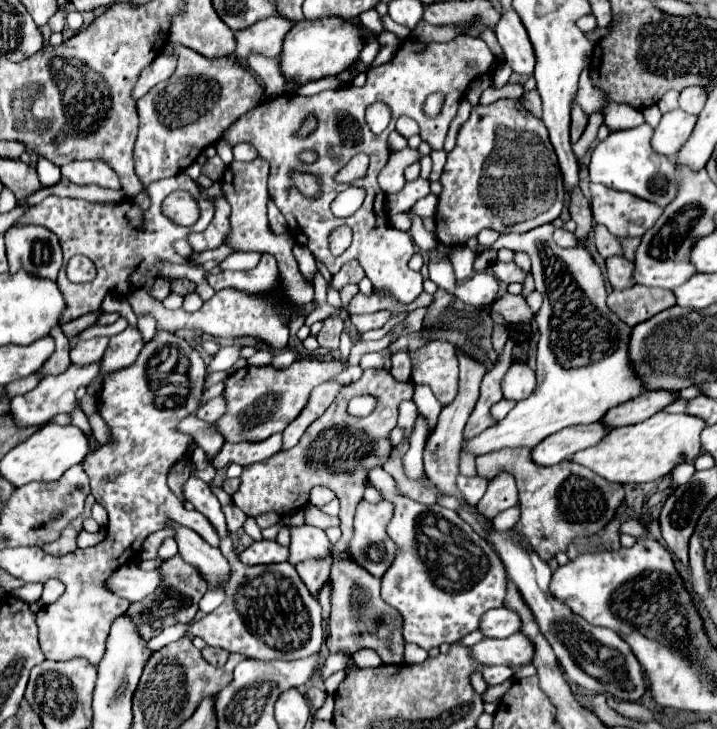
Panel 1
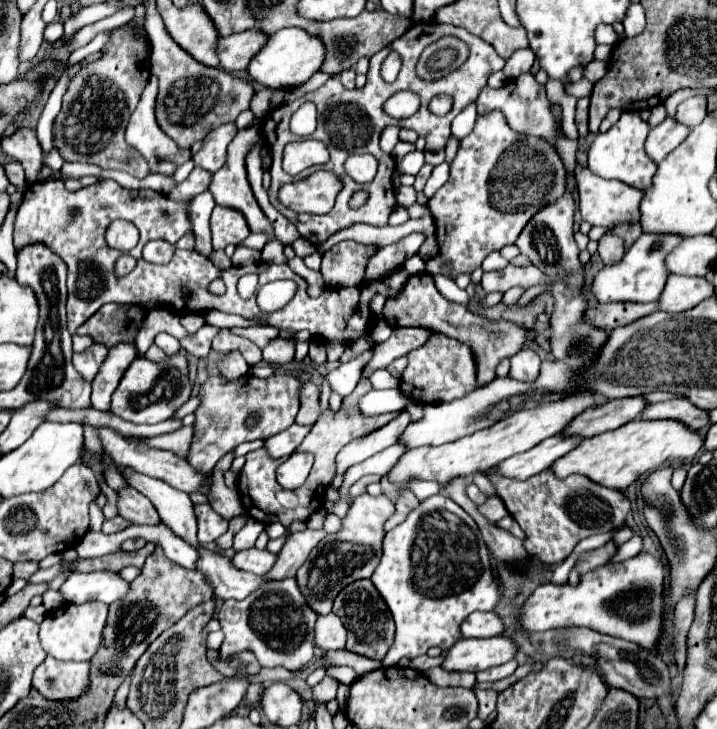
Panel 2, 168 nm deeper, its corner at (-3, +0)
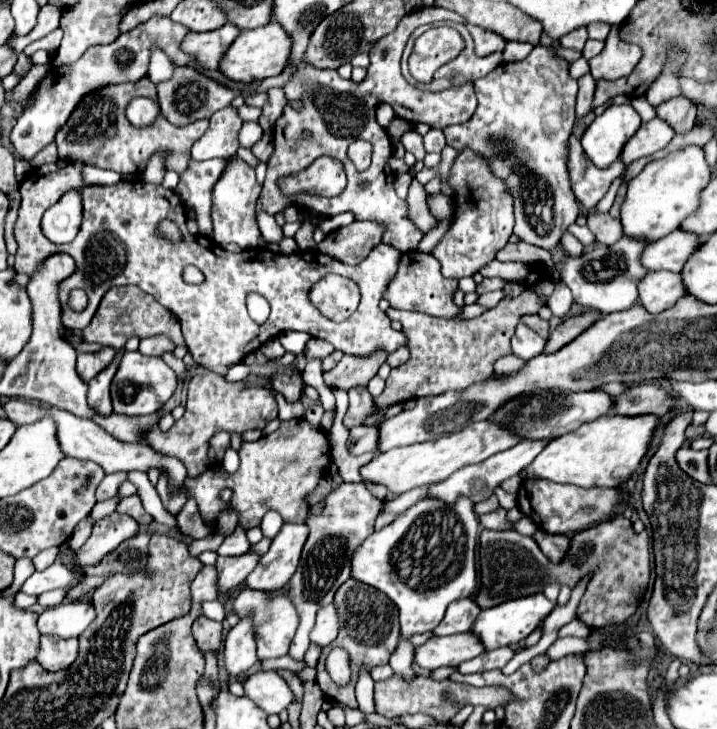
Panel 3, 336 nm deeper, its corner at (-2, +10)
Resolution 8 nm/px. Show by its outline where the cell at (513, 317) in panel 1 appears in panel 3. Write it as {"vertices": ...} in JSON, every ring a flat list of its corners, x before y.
{"vertices":[[376,352,374,356,366,358,344,356,332,370,324,372,324,382,330,390,350,390,358,384,368,384,382,366,380,358,386,358,384,352]]}

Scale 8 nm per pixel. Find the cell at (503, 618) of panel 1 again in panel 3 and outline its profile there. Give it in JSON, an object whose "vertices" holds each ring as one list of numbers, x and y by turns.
{"vertices":[[472,598,456,600,454,604,448,606,442,624,438,624,438,628,434,628,432,634,436,634,436,636,450,636,450,634,468,632,472,628,472,624,474,624,478,614,480,614,480,608,478,608,478,604]]}

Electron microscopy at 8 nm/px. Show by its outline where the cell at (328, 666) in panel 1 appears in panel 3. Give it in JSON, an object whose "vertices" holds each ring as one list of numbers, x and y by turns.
{"vertices":[[288,654,286,656,282,656,282,658,274,658,274,660,262,660,260,662,260,670,264,670,264,672,268,672,268,670,292,670,292,672,298,672,298,670,302,670,306,664,302,662,296,662,296,660,292,660]]}

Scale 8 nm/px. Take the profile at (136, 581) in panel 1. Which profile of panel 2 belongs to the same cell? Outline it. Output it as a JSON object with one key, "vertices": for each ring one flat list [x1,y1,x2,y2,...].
{"vertices":[[91,572,91,574,71,574,63,586,61,594,65,602,89,602,99,600,105,604,113,604,115,600,123,598,129,590,129,582,121,578,119,572]]}

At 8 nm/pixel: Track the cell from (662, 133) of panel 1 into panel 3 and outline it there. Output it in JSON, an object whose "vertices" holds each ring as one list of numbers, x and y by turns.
{"vertices":[[650,120,646,124,642,124,638,128,638,132,624,144,622,148,622,164,630,166,634,160,650,156,662,148,666,148,666,144,672,140,674,130,664,122,664,120]]}

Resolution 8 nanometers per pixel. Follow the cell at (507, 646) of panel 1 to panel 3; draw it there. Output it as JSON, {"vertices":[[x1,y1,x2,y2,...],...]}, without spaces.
{"vertices":[[466,632,460,636,432,636,426,644,414,648,414,662,424,670,436,670,442,666,456,668,464,660,482,654,484,648,474,634]]}

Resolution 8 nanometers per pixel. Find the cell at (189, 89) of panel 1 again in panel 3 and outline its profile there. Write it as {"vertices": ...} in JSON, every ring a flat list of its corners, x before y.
{"vertices":[[176,66,172,80,162,82,156,88,158,88,162,114,168,118,170,124,176,124,176,126,186,126,186,124,192,124,196,120,210,118,216,110,230,106,232,98,236,96,234,90,220,86,218,82,198,74,194,68,188,68,188,66]]}

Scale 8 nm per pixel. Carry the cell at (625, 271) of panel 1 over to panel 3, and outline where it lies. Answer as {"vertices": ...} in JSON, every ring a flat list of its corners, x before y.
{"vertices":[[588,212,588,228,596,236,596,242,612,246,622,238,622,224,618,218,612,218,608,212]]}

